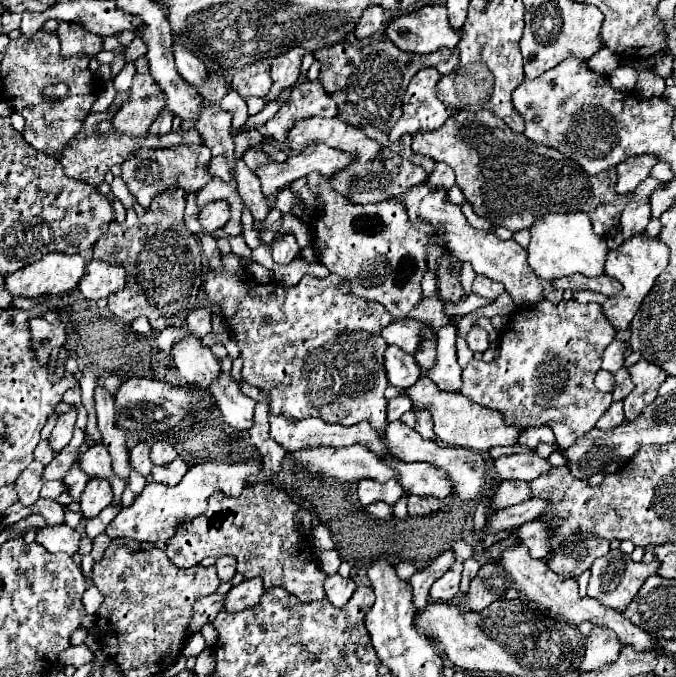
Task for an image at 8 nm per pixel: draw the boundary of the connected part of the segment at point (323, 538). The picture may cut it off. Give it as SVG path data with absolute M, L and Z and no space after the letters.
M321 524L321 526L317 526L313 530L313 544L317 548L321 548L321 550L333 550L335 548L335 544L331 540L331 532L329 532L329 528L325 524Z

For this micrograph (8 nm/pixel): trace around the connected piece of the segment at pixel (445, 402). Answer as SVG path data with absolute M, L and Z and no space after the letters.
M419 376L419 380L413 386L405 388L403 394L407 398L411 398L413 410L429 410L431 412L433 422L435 422L437 440L445 442L447 446L487 452L493 446L515 446L517 444L517 436L519 436L521 428L519 426L507 426L501 412L495 412L495 410L483 408L479 404L473 404L463 394L441 392L433 384L433 380L429 380L427 376Z

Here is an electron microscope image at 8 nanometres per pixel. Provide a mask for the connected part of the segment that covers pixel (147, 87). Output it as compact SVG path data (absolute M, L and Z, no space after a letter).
M137 60L135 66L137 74L131 86L131 100L123 104L115 114L113 126L115 130L129 136L145 136L149 132L149 126L165 106L165 94L161 92L161 88L157 88L153 76L149 76L147 60Z

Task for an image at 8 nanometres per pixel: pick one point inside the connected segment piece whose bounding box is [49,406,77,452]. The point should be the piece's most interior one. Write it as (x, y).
(63, 432)

